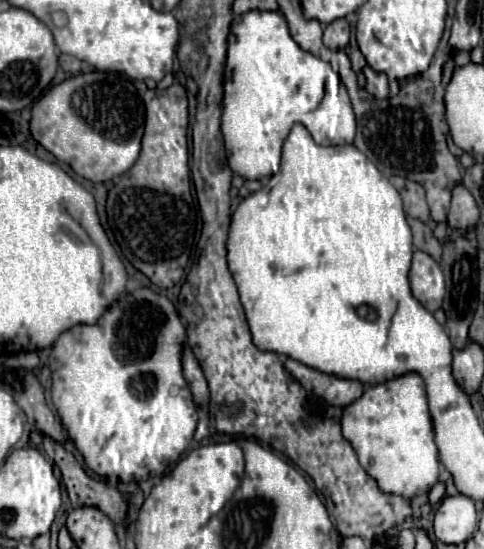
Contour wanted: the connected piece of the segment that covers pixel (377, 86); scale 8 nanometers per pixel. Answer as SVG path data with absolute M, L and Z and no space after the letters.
M366 67L366 69L364 69L364 75L366 75L366 79L368 79L368 83L366 83L366 91L368 91L370 95L374 95L376 99L386 99L388 93L390 93L388 77L386 77L384 73L374 71L372 67Z

